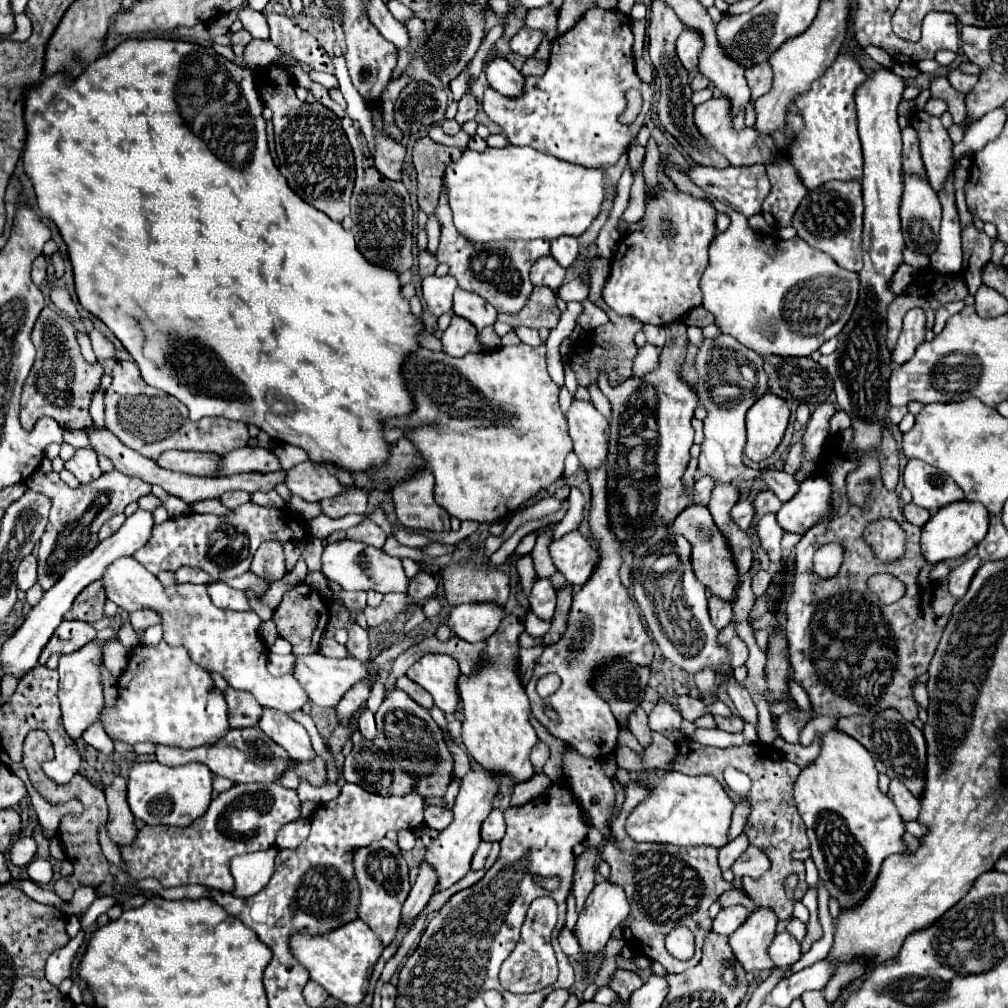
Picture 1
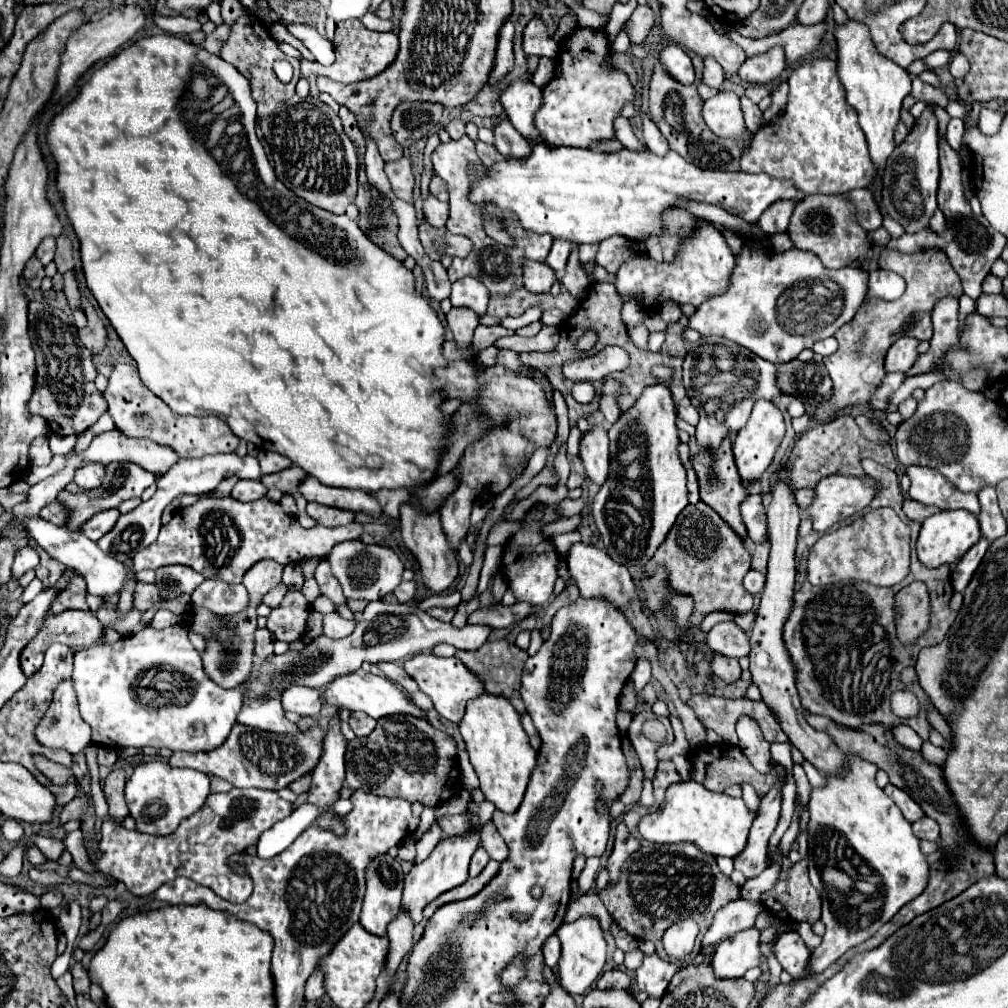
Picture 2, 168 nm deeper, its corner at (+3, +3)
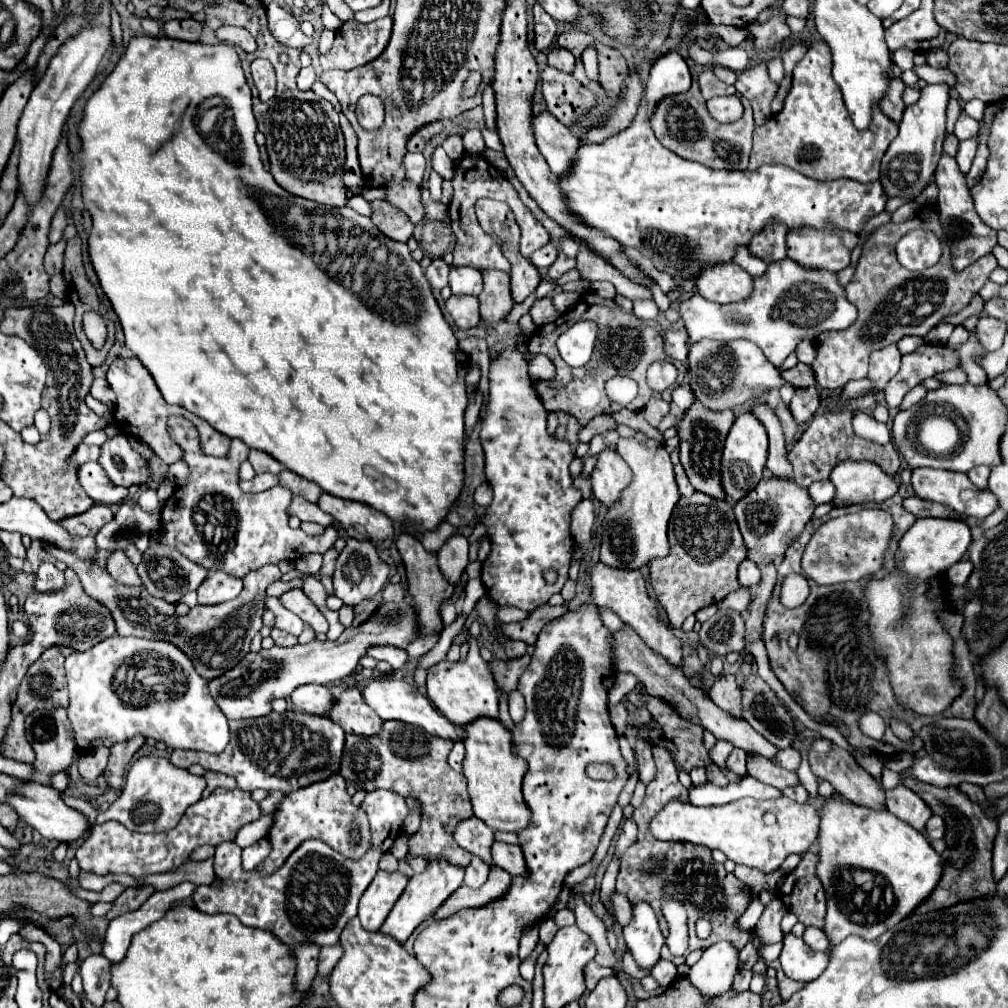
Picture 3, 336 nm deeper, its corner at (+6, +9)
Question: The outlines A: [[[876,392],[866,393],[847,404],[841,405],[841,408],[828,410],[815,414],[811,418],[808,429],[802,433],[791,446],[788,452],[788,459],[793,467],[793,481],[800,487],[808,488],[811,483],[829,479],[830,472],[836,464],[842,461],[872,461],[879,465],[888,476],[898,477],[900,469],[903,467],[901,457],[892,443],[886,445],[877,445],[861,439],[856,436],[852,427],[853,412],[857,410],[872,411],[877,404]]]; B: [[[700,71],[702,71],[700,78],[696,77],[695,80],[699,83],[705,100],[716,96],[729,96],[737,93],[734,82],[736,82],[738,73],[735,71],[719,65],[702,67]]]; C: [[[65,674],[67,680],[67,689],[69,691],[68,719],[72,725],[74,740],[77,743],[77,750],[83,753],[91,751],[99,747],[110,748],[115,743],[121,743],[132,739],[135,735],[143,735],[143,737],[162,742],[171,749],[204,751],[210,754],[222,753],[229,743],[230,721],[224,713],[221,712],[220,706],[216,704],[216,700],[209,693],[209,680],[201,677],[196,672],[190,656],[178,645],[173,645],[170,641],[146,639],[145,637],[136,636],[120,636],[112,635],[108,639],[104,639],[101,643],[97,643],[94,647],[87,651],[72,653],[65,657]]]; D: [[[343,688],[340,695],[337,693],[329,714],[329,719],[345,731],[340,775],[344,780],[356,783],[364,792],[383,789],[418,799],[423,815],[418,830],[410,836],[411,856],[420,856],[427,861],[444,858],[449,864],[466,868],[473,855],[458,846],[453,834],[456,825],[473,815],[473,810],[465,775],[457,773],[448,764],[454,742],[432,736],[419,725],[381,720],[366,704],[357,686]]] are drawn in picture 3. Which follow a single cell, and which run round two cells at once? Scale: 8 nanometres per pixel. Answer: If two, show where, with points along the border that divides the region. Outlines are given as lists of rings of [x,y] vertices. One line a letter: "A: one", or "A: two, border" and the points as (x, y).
A: one
B: two, border (711, 66), (711, 72), (715, 76), (733, 86)
C: one
D: two, border (383, 720), (379, 731), (375, 734), (345, 734)

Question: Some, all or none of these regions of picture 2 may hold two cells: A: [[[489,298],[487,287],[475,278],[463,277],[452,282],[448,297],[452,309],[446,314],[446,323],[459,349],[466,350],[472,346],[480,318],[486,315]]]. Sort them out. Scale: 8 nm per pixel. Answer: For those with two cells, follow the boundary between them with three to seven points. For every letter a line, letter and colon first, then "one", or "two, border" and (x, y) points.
A: two, border (452, 307), (467, 306), (479, 318)

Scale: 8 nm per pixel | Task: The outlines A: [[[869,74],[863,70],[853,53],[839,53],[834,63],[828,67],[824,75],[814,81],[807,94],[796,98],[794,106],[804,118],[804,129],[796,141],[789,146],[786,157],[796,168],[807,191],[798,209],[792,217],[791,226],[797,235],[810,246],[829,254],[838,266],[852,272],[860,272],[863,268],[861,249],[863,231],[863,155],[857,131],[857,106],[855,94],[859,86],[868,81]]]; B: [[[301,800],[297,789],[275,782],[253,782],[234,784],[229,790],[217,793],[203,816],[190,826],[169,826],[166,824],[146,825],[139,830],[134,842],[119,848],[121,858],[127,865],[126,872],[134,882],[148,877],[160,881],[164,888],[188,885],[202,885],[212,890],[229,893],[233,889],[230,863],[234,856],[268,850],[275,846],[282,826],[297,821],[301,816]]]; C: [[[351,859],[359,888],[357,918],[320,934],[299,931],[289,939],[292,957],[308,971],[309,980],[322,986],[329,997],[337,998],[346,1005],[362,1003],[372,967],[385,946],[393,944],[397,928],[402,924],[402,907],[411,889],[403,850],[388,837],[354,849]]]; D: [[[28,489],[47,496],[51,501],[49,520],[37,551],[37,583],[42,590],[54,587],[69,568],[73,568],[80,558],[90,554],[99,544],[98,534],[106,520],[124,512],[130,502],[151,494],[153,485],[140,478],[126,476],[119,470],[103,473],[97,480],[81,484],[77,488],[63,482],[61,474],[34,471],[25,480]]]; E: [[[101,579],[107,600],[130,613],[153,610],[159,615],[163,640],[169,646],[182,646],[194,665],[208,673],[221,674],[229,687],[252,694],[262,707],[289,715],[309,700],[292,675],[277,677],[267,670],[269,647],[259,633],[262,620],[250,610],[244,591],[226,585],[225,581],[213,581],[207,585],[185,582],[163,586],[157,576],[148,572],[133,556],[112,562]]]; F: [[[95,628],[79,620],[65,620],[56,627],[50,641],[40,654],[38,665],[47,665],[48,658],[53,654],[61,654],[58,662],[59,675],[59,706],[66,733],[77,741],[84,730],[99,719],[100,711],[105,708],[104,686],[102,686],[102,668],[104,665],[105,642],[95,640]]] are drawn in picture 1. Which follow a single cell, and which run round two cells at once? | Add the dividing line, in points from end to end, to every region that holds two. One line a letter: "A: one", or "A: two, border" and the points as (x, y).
A: two, border (860, 181), (858, 179), (830, 179), (816, 187), (807, 189)
B: one
C: two, border (357, 917), (368, 926), (384, 947)
D: one
E: two, border (207, 585), (207, 594), (216, 606), (226, 609), (249, 610)
F: two, border (94, 640), (89, 641), (80, 649), (62, 655)

